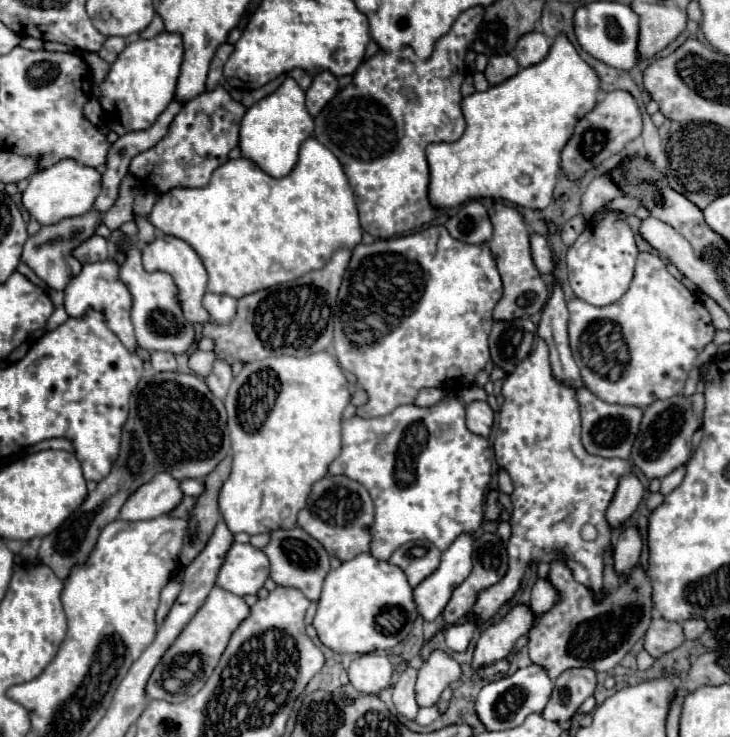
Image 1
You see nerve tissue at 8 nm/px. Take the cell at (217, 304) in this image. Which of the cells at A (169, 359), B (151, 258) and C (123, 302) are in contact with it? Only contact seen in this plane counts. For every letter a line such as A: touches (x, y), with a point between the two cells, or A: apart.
A: apart
B: touches (205, 308)
C: apart

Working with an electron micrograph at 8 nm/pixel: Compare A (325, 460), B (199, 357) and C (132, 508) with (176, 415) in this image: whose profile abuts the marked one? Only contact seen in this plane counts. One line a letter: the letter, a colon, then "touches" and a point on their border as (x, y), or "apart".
A: touches (227, 425)
B: touches (197, 374)
C: touches (147, 482)

